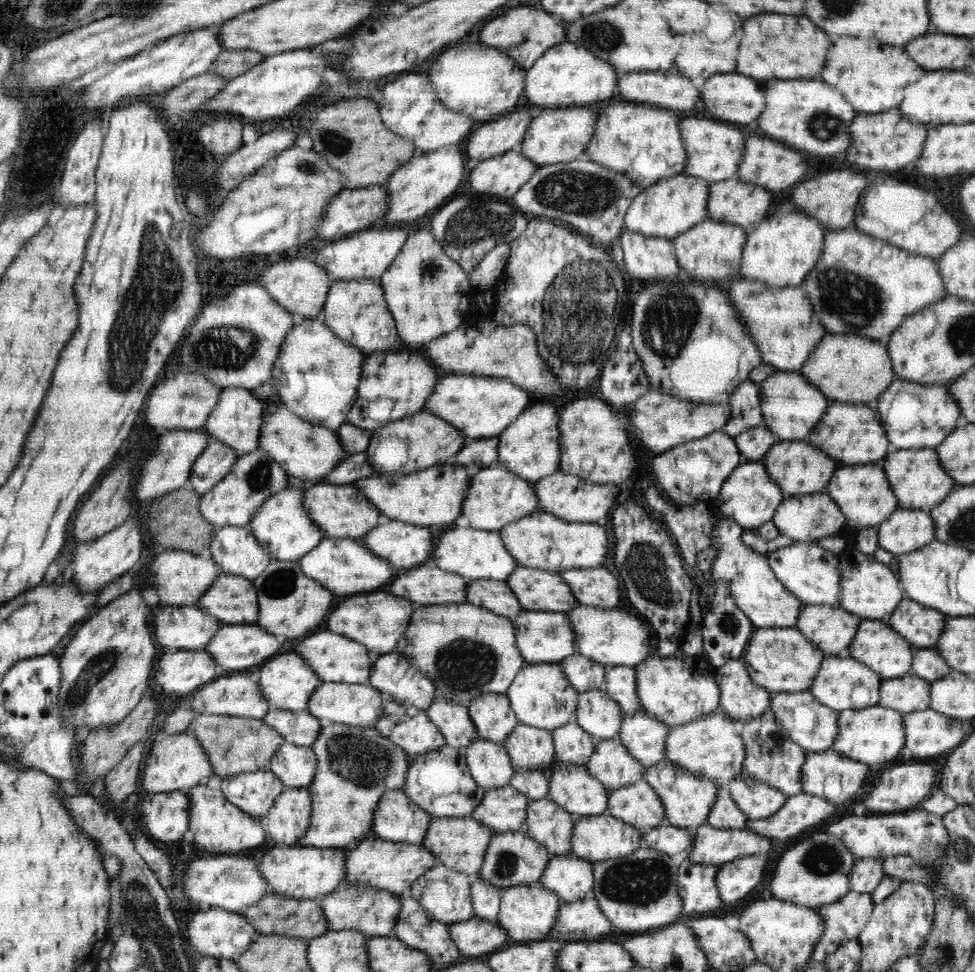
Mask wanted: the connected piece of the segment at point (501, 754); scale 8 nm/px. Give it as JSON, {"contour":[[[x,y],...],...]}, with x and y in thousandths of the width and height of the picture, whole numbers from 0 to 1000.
{"contour":[[[490,760],[481,765],[477,781],[484,801],[498,814],[523,808],[528,796],[518,767],[505,762]]]}

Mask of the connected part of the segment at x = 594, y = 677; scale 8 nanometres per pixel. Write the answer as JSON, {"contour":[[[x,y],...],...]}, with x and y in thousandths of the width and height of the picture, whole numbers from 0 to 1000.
{"contour":[[[595,673],[582,675],[573,681],[579,698],[592,710],[603,712],[618,709],[622,685]]]}

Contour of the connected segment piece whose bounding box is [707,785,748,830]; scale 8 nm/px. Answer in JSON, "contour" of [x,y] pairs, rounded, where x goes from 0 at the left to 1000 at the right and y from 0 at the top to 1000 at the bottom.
{"contour":[[[745,808],[736,810],[736,823],[734,823],[733,829],[730,829],[725,846],[731,852],[762,854],[767,842],[757,832],[748,813],[748,809]]]}

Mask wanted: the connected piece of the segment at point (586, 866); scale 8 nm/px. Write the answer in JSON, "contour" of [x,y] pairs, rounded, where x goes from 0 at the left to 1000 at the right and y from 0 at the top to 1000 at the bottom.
{"contour":[[[586,877],[566,881],[553,906],[577,929],[589,929],[605,922],[608,916],[608,888]]]}

